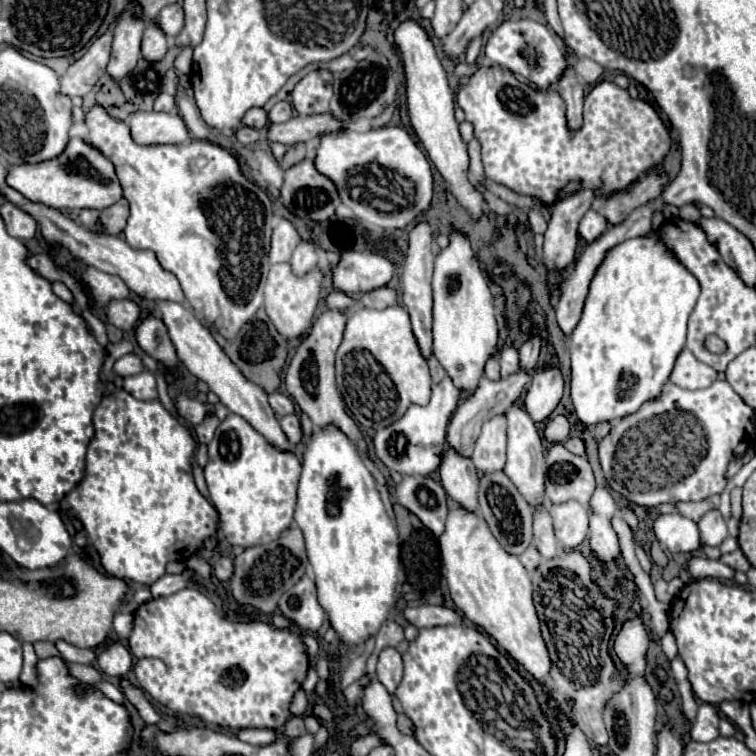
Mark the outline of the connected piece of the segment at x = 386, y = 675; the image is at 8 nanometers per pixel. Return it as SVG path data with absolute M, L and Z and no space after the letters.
M386 647L378 655L378 679L388 689L388 693L394 693L400 679L402 679L402 657L394 647Z

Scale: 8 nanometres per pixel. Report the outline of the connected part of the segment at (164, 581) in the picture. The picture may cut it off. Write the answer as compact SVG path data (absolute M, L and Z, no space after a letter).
M188 569L182 575L164 575L164 577L160 577L160 581L156 581L156 583L150 585L150 593L152 593L152 597L172 595L172 593L184 589L188 585L188 581L190 581L192 575L194 573L188 571Z

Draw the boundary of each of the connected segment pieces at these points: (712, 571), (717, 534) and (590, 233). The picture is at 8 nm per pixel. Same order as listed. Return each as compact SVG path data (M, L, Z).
M690 557L686 561L686 571L692 579L704 579L704 577L732 579L734 577L732 567L718 563L718 561L712 561L712 559L706 559L706 557Z
M710 509L700 521L698 521L698 529L700 529L700 539L712 547L718 547L726 537L728 537L728 529L726 529L726 521L720 515L718 509Z
M588 211L584 217L582 217L582 221L580 221L580 227L578 227L578 233L582 235L582 239L586 239L588 243L592 243L594 239L598 239L604 231L606 231L606 219L600 215L600 213L596 213L596 211Z

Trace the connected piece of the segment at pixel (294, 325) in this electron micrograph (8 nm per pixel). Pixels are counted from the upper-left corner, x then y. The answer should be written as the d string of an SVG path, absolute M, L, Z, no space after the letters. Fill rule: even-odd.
M278 263L270 267L266 289L264 289L264 309L272 319L272 323L276 325L276 329L286 339L298 339L310 327L320 297L320 281L322 281L322 273L318 267L304 277L296 277L288 263Z

